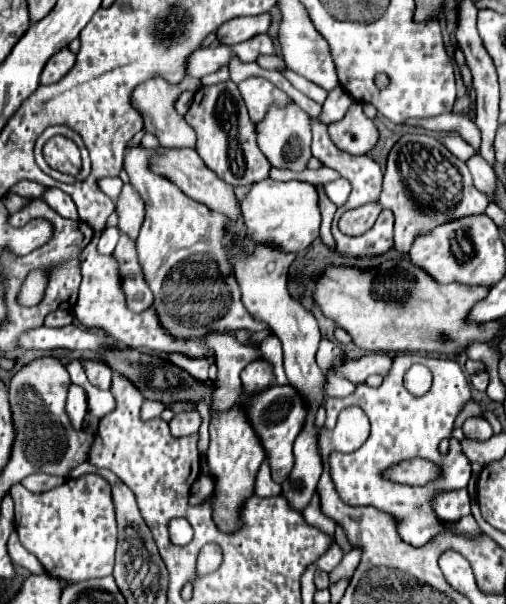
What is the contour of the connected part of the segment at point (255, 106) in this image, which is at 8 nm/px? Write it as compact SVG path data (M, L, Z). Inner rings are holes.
M250 77L242 83L238 83L240 95L248 107L248 115L252 121L258 121L266 115L266 109L272 103L278 105L286 105L290 99L286 97L286 93L278 91L278 87L274 87L270 81L266 81L264 77Z

